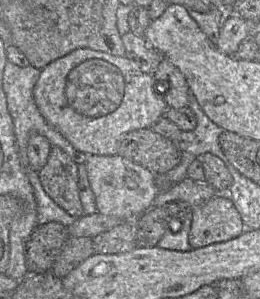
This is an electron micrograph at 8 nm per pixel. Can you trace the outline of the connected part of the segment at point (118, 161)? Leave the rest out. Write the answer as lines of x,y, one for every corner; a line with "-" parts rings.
87,155
85,165
97,212
128,221
152,208
158,191
150,170
119,155

